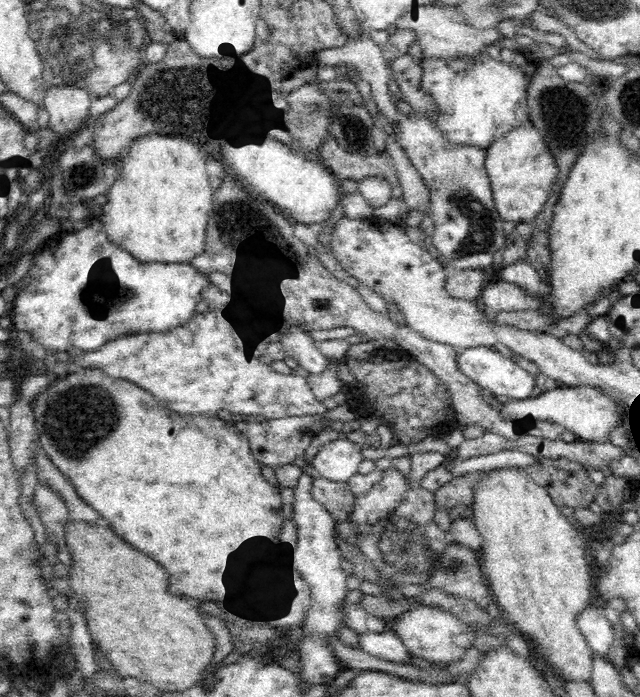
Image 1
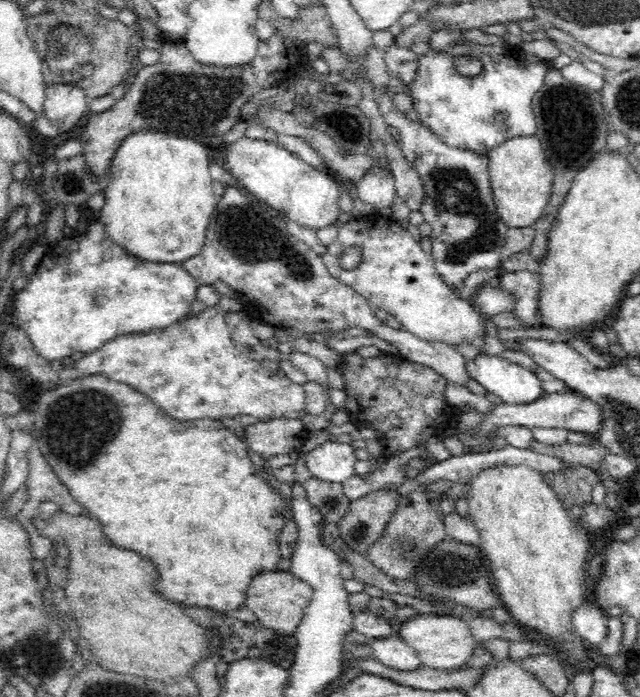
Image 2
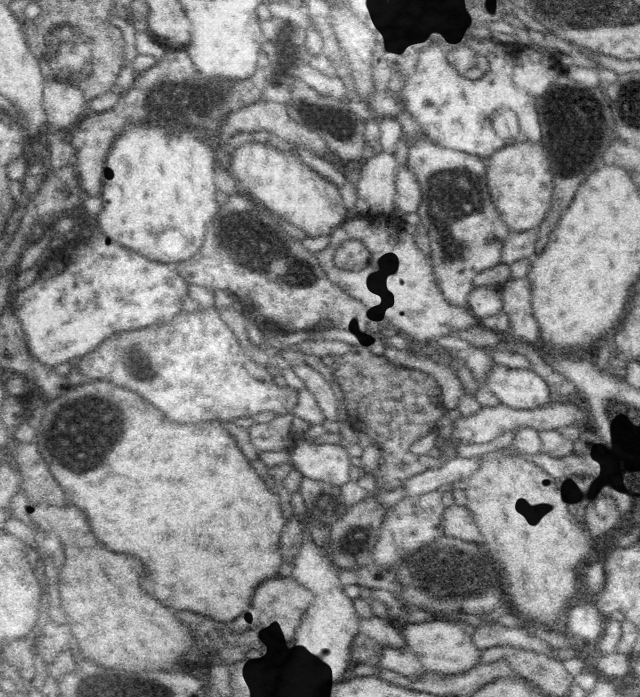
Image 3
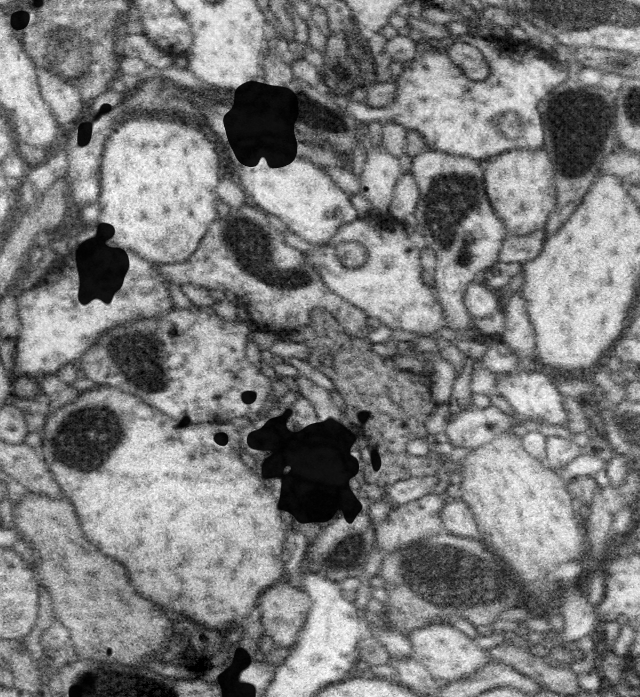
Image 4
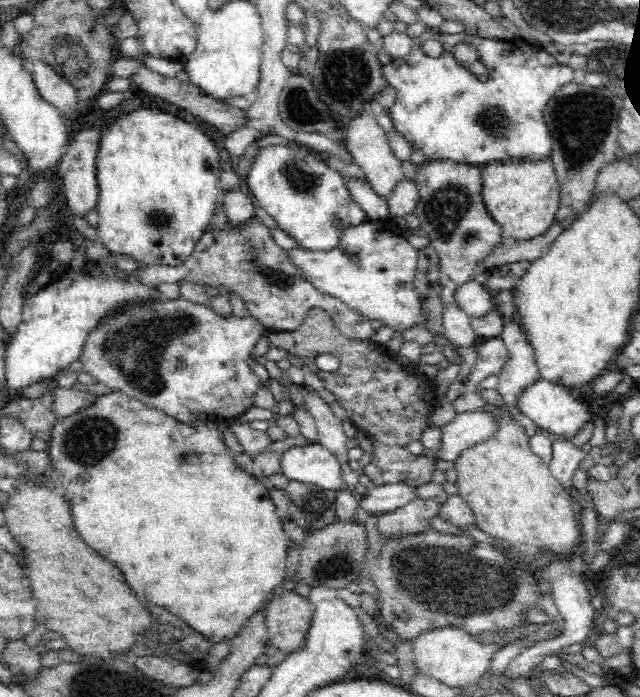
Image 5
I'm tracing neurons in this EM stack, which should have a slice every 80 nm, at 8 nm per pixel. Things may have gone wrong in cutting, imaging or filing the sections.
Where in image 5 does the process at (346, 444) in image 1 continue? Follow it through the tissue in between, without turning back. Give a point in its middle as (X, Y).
(313, 465)

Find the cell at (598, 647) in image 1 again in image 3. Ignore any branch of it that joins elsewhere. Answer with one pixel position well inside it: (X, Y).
(584, 620)

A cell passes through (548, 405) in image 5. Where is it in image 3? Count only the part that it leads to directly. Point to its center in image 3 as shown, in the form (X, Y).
(521, 389)

